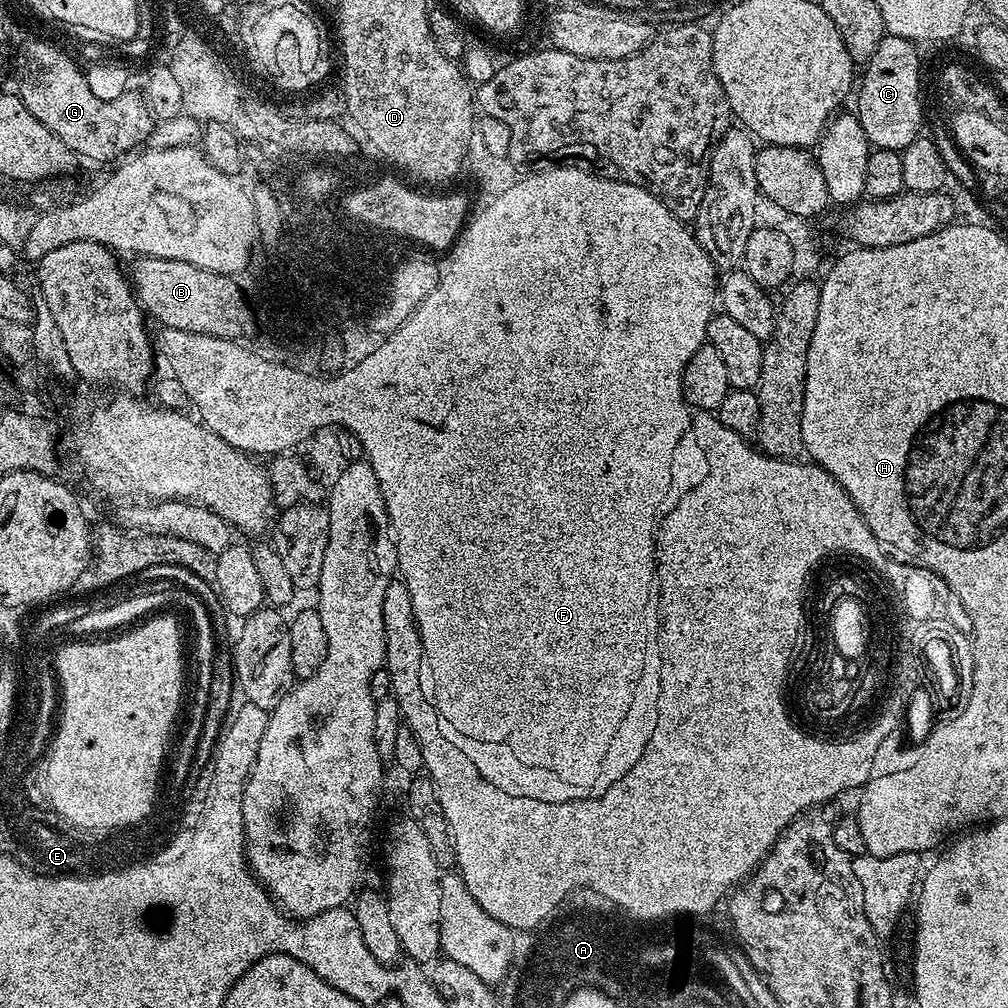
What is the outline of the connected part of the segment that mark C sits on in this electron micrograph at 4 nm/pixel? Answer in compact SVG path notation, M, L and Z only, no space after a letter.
M887 34L882 38L882 42L878 42L878 50L874 50L874 58L870 58L867 64L863 65L864 77L861 80L859 77L858 80L854 115L860 119L862 130L873 149L881 148L901 153L906 146L910 146L910 142L914 142L917 136L921 135L920 123L924 120L924 100L920 97L920 66L922 66L922 59L916 52L913 41Z

